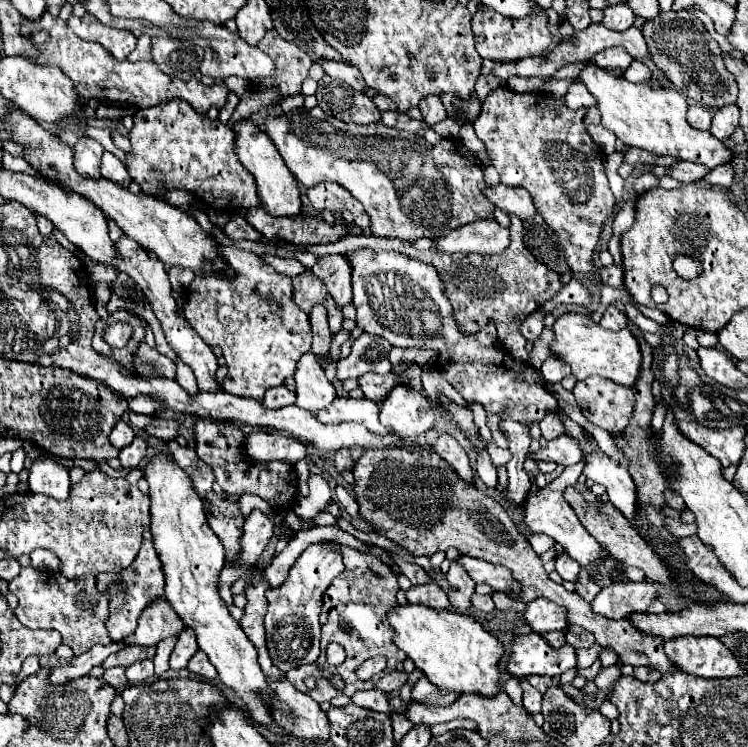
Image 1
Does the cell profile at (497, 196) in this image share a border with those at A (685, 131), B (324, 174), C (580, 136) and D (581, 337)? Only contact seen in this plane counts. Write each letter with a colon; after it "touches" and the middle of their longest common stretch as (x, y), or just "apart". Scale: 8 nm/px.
A: apart
B: touches (487, 197)
C: touches (523, 188)
D: apart

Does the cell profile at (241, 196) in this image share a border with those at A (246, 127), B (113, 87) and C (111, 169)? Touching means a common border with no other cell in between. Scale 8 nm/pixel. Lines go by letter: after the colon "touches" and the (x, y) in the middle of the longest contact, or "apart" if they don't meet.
A: touches (245, 167)
B: touches (172, 100)
C: touches (128, 173)

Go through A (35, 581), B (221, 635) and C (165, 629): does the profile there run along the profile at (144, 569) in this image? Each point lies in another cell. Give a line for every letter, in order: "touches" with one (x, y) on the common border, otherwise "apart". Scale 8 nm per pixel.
A: touches (108, 607)
B: touches (161, 567)
C: touches (139, 617)

